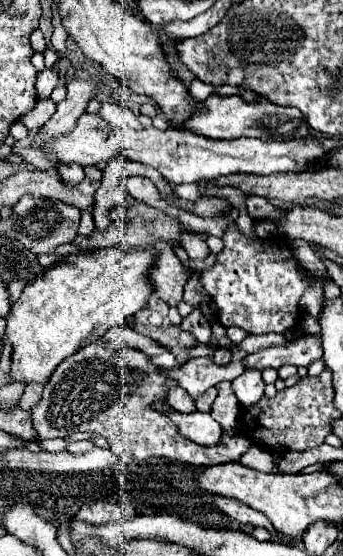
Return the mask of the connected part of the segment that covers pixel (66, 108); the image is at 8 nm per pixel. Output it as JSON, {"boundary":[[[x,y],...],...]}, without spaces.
{"boundary":[[[73,79],[67,85],[67,99],[57,105],[57,113],[43,125],[39,135],[33,139],[31,147],[43,149],[45,143],[49,143],[51,139],[67,135],[75,127],[77,119],[83,115],[89,99],[93,97],[95,83],[99,81],[97,79],[85,79],[85,81]]]}

